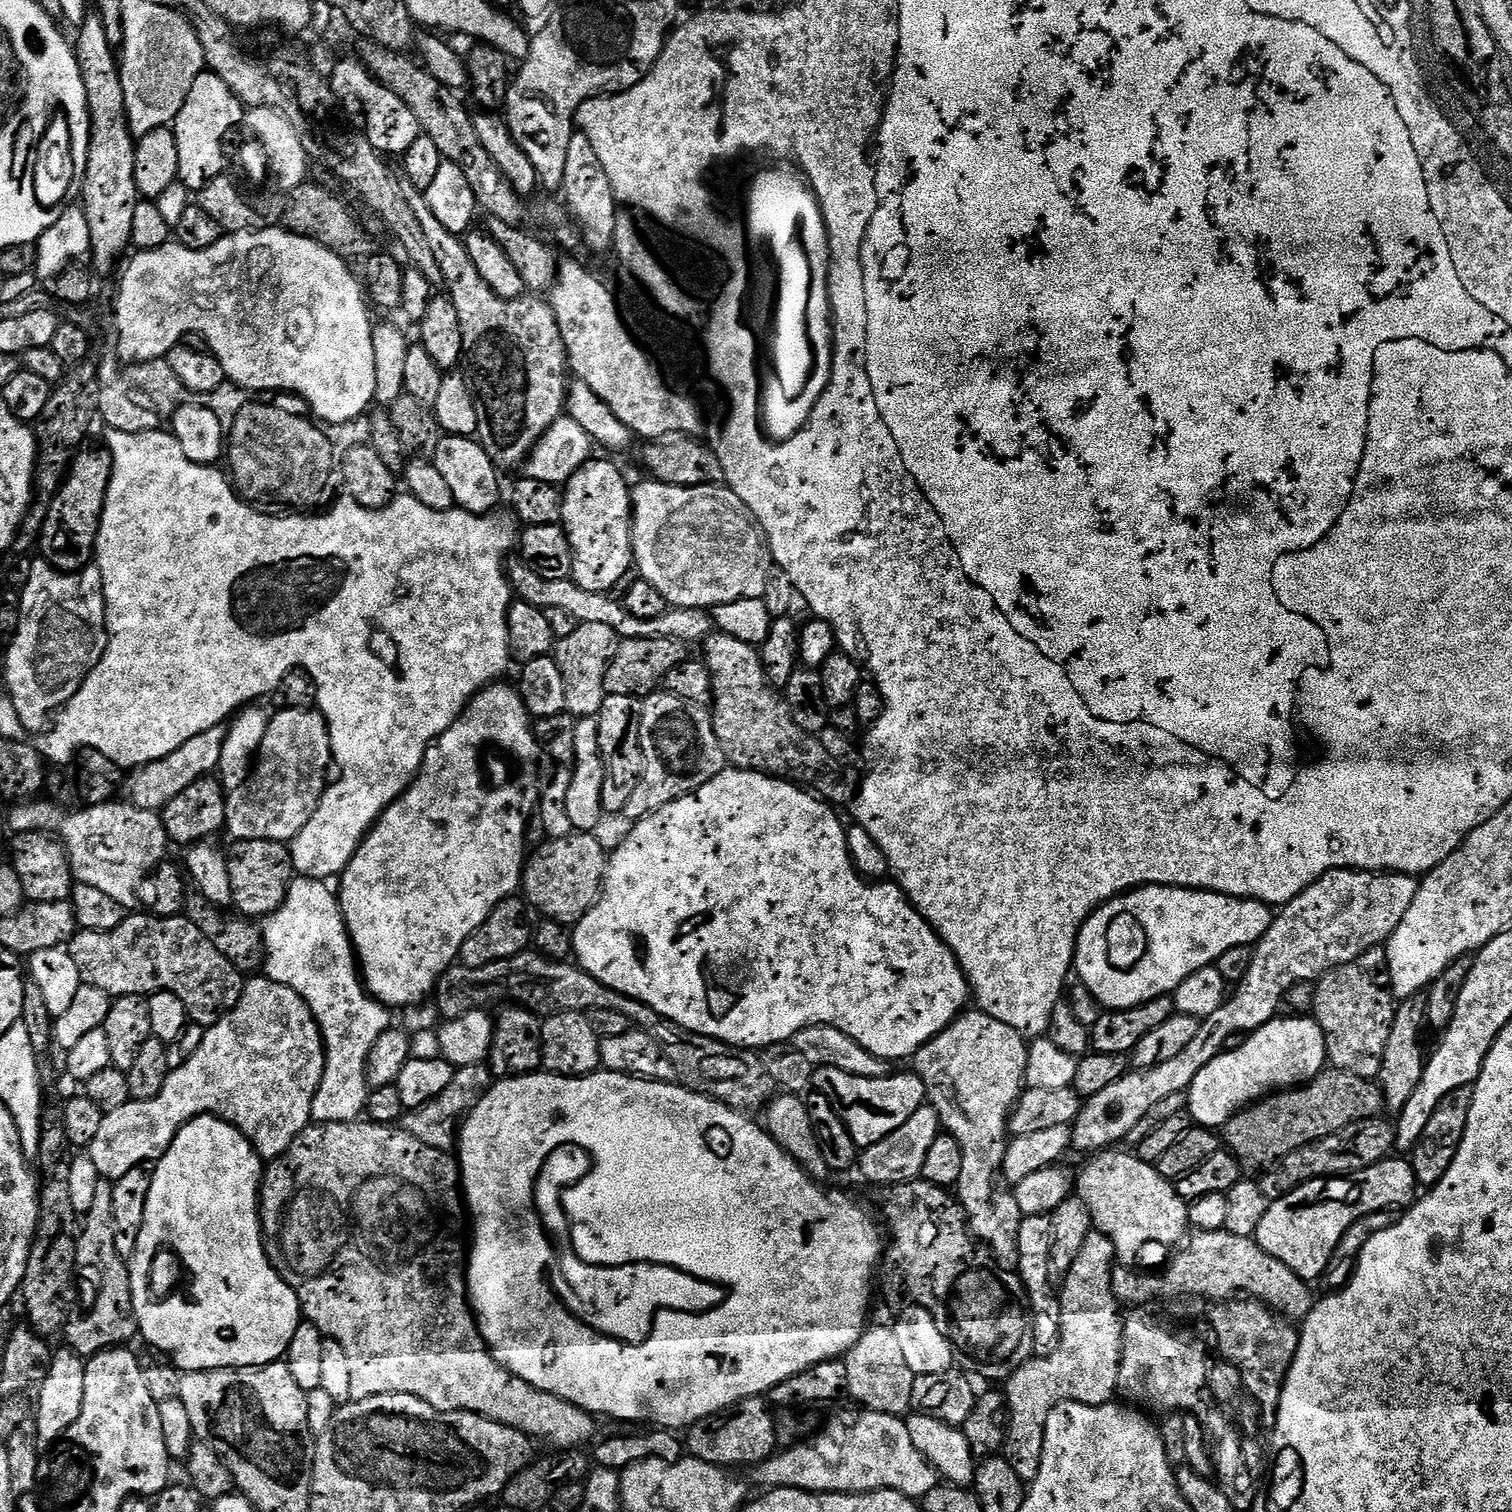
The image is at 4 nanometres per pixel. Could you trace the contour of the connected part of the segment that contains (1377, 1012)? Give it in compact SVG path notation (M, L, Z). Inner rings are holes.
M1363 963L1340 964L1331 968L1315 981L1314 1002L1311 1015L1316 1025L1324 1031L1326 1060L1331 1067L1360 1076L1364 1080L1379 1077L1382 1058L1386 1050L1386 1038L1390 1038L1392 1024L1396 1020L1396 1004L1387 987L1384 988L1363 968Z

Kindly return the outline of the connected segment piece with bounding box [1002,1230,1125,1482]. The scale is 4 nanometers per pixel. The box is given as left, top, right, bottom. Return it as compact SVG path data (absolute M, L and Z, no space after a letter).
M1092 1231L1086 1238L1086 1242L1082 1242L1082 1251L1078 1253L1078 1258L1074 1258L1074 1266L1070 1266L1070 1270L1062 1278L1064 1289L1062 1289L1061 1292L1059 1289L1058 1292L1058 1300L1060 1296L1060 1341L1057 1342L1056 1349L1054 1349L1049 1356L1037 1355L1035 1358L1028 1360L1006 1382L1006 1435L1004 1437L1002 1455L1004 1459L1010 1462L1010 1467L1014 1469L1014 1474L1018 1474L1018 1478L1022 1478L1026 1482L1030 1482L1034 1478L1038 1478L1038 1470L1040 1469L1040 1463L1042 1462L1042 1450L1044 1449L1046 1418L1050 1414L1050 1410L1054 1410L1054 1406L1058 1406L1067 1400L1073 1400L1079 1404L1106 1404L1117 1395L1120 1359L1123 1357L1125 1317L1122 1315L1122 1311L1120 1312L1120 1309L1122 1309L1122 1304L1116 1299L1116 1296L1112 1292L1112 1276L1114 1265L1116 1263L1116 1248L1110 1242L1110 1238L1108 1236L1104 1236L1098 1231Z

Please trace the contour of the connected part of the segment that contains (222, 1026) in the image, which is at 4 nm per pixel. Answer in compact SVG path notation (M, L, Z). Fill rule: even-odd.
M263 974L253 975L245 983L244 992L240 996L240 1001L232 1007L232 1011L205 1031L204 1037L202 1038L202 1046L198 1046L198 1050L194 1050L194 1054L188 1059L186 1066L173 1068L169 1071L166 1082L157 1096L149 1100L131 1099L126 1106L118 1106L118 1110L104 1114L102 1127L98 1129L98 1135L94 1137L94 1142L90 1149L94 1166L99 1170L103 1179L114 1182L118 1178L122 1178L122 1174L126 1174L126 1170L134 1170L135 1168L147 1165L149 1163L147 1160L152 1160L151 1162L159 1161L160 1157L164 1155L164 1151L174 1142L176 1133L189 1120L194 1120L197 1116L203 1116L205 1114L218 1116L221 1120L226 1120L229 1124L236 1127L251 1142L253 1148L256 1149L256 1153L265 1161L271 1162L277 1160L292 1145L294 1138L298 1138L298 1134L302 1134L302 1130L313 1123L312 1103L314 1102L314 1094L322 1082L324 1058L324 1038L320 1035L320 1028L316 1025L316 1019L310 1010L310 1006L306 1006L304 999L294 990L290 990L290 986L282 986L278 982L268 979Z

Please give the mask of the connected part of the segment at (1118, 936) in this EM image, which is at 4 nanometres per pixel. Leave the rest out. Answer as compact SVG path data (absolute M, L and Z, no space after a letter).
M1161 884L1141 886L1108 900L1084 921L1084 925L1080 928L1080 937L1076 939L1074 972L1075 975L1080 975L1077 976L1079 983L1085 984L1090 990L1090 994L1094 994L1094 998L1098 998L1098 1002L1105 1009L1136 1008L1140 1004L1150 1002L1159 996L1175 993L1176 988L1182 982L1186 982L1186 978L1190 978L1190 974L1194 974L1203 968L1213 967L1216 960L1222 958L1222 954L1226 954L1226 950L1234 950L1234 946L1242 946L1243 944L1255 945L1266 934L1266 930L1271 926L1273 919L1273 909L1260 900L1241 900L1239 896L1224 896L1221 892L1205 892L1198 888L1167 888Z

